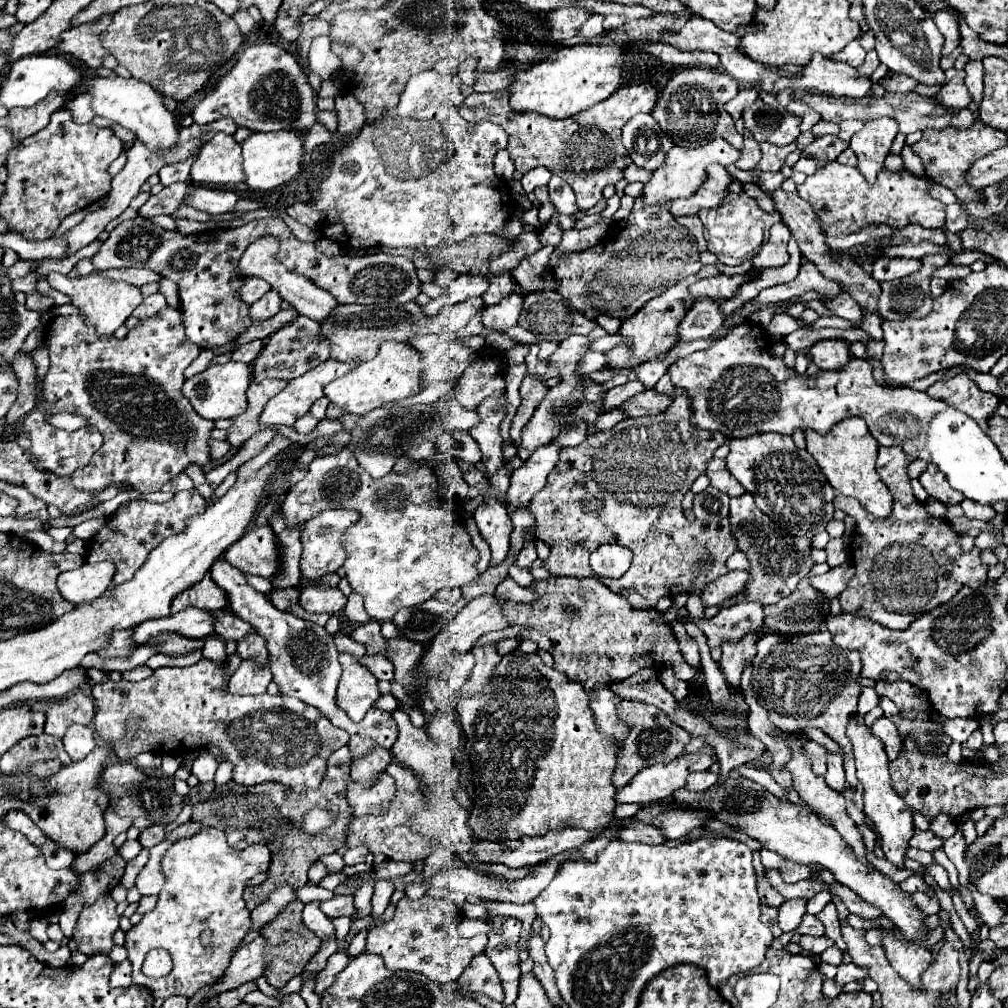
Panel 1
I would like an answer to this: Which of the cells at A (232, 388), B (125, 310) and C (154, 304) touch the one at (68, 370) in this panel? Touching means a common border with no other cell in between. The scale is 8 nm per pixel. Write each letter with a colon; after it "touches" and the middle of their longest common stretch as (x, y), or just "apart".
A: touches (192, 405)
B: touches (98, 335)
C: touches (155, 314)

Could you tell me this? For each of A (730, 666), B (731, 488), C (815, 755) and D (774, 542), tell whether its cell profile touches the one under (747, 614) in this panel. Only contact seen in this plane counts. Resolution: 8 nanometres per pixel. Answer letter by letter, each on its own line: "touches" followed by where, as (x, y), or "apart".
A: touches (741, 640)
B: apart
C: apart
D: touches (756, 601)

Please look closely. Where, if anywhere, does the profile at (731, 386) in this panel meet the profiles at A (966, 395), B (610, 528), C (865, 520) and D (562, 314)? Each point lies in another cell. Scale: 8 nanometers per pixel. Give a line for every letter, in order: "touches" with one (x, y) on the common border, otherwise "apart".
A: touches (938, 398)
B: touches (701, 428)
C: touches (899, 447)
D: apart

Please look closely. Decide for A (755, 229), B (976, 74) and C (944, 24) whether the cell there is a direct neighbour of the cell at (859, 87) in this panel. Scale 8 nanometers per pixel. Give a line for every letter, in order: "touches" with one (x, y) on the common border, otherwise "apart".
A: apart
B: apart
C: apart

